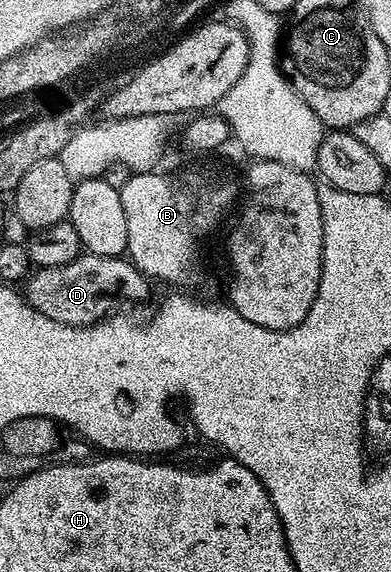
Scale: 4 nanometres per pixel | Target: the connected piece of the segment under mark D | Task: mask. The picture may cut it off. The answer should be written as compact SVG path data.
M84 251L80 253L77 259L73 259L73 263L65 263L65 267L36 268L26 278L21 292L27 304L32 305L41 315L45 315L45 319L53 319L57 323L69 327L85 327L86 325L97 324L98 321L104 320L112 311L118 310L120 308L119 300L145 300L150 295L151 288L153 288L152 282L144 277L143 272L126 256L93 255Z

